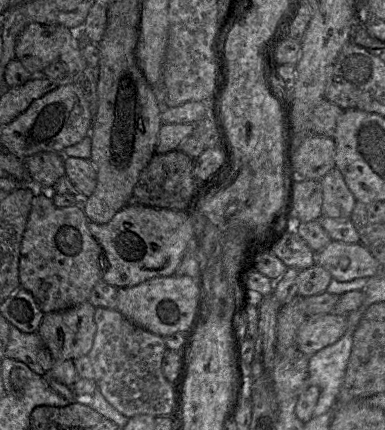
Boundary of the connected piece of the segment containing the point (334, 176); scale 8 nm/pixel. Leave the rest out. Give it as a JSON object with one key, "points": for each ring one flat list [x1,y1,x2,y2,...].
{"points":[[335,167,320,182,323,193,322,215,334,219,349,219,356,199,341,172]]}

